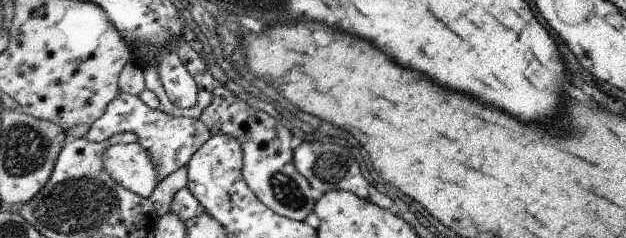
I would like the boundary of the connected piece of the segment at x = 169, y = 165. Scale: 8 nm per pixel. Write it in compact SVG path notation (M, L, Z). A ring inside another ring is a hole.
M121 92L117 100L114 100L105 110L105 116L90 123L90 131L84 138L98 144L125 132L132 133L140 146L149 151L157 167L159 181L187 166L206 141L213 137L209 127L199 118L170 116L162 110L151 109L137 95Z

